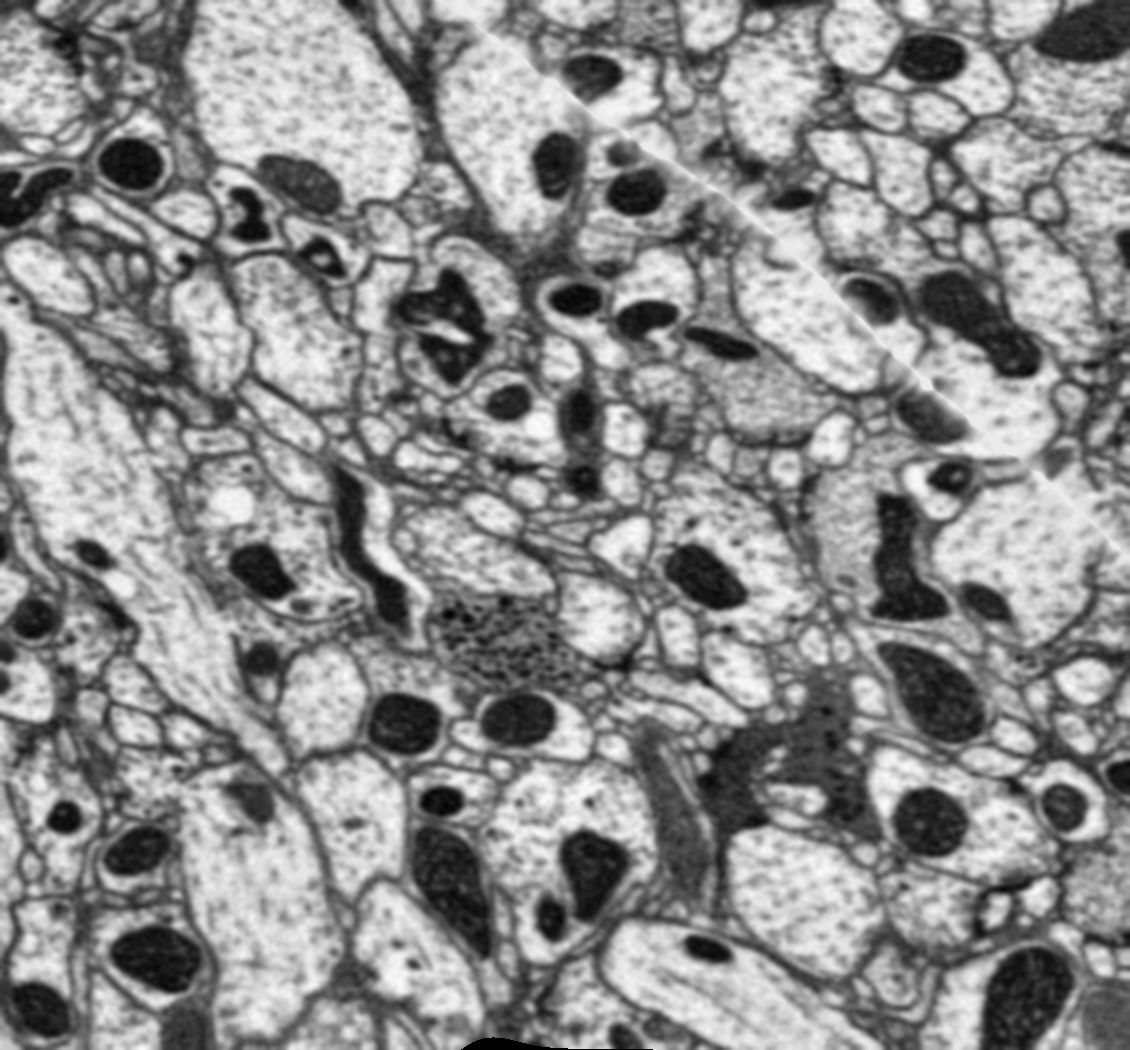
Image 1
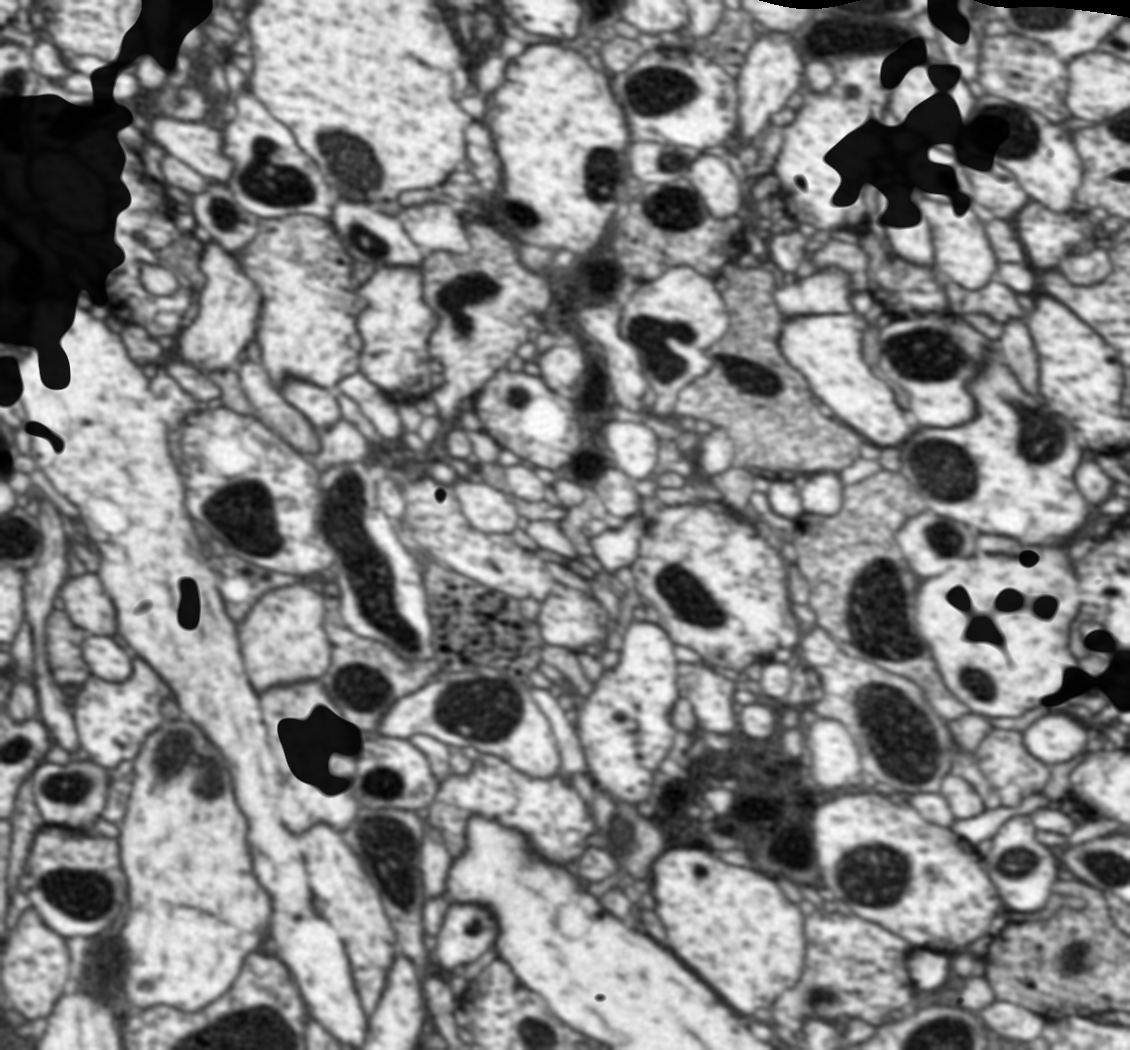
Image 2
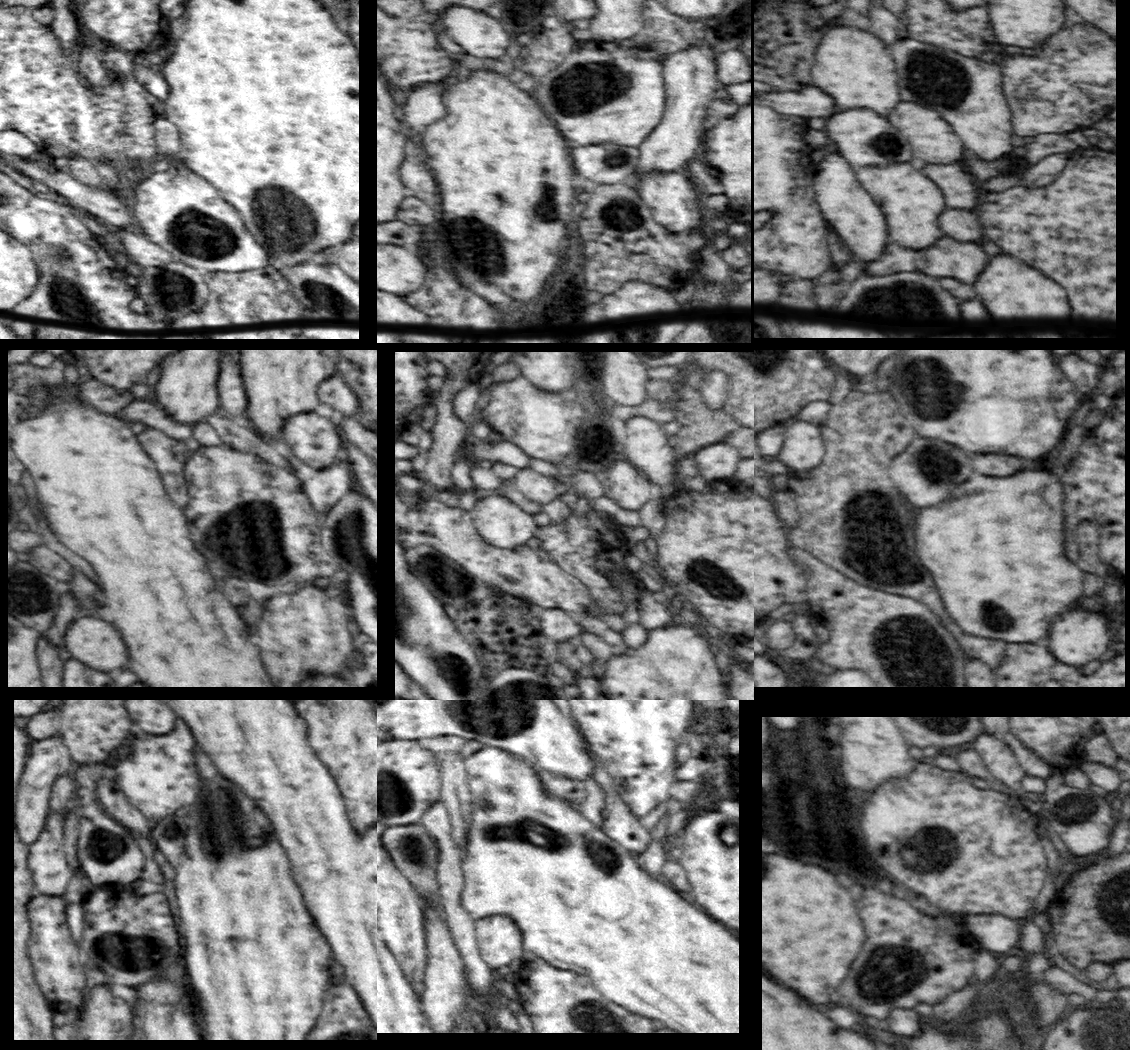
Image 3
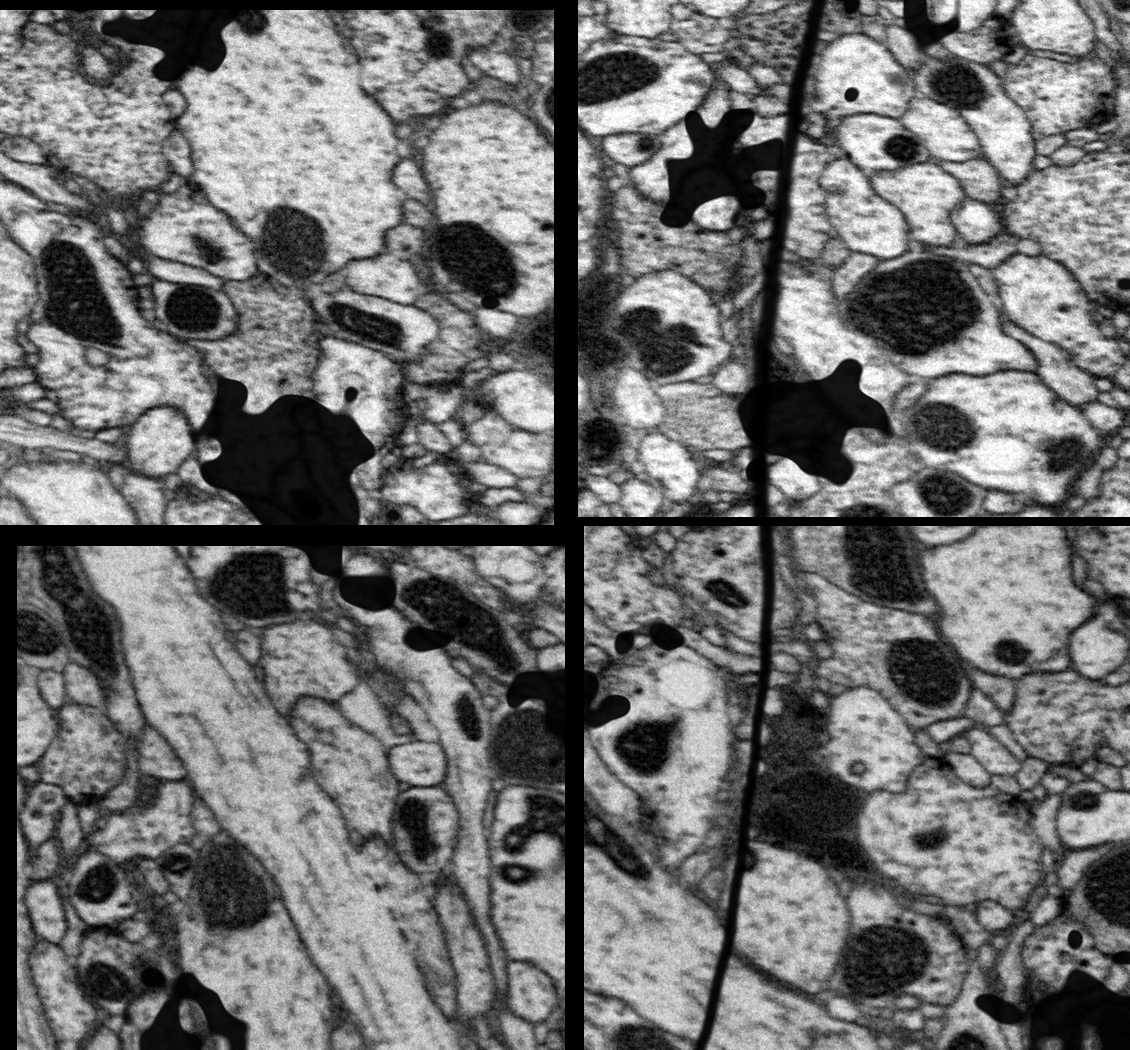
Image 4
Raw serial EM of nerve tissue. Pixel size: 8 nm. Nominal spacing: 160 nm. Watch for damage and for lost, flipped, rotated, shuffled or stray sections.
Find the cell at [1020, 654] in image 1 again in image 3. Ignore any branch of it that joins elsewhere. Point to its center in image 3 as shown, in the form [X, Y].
[980, 679]

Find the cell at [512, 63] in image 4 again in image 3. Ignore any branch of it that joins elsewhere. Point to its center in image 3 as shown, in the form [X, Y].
[481, 35]

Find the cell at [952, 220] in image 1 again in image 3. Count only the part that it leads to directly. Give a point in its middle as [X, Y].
[966, 262]

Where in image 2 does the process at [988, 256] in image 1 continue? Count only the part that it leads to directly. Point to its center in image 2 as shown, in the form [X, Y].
[1017, 346]

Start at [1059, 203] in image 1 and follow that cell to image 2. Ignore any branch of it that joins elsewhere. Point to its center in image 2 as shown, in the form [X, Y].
[1081, 270]

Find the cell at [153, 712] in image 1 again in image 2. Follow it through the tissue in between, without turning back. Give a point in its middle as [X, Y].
[87, 603]

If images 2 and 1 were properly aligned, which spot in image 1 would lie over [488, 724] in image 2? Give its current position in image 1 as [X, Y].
[524, 739]

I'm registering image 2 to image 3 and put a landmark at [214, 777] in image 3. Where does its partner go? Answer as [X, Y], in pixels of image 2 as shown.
[166, 737]

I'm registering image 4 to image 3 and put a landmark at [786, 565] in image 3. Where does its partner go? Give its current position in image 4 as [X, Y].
[794, 584]

